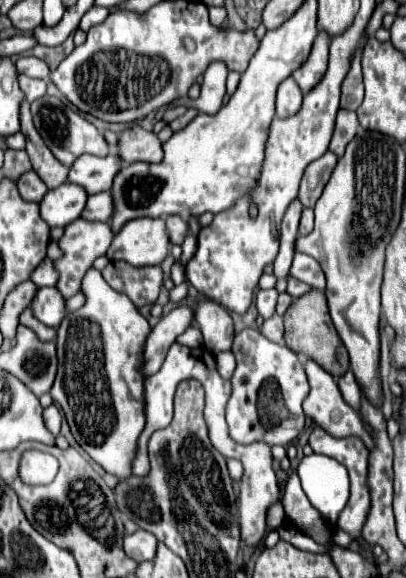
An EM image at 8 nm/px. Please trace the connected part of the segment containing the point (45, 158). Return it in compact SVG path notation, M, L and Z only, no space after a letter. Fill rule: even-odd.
M23 101L23 105L19 107L21 115L21 133L27 139L27 153L33 165L33 171L43 179L43 183L47 185L47 189L55 189L59 185L63 185L67 181L67 173L69 167L63 167L63 163L59 163L51 151L45 147L41 135L35 131L35 125L31 121L31 111L29 111L29 103Z

